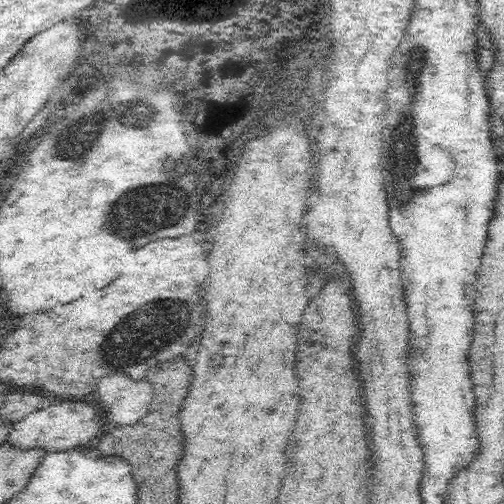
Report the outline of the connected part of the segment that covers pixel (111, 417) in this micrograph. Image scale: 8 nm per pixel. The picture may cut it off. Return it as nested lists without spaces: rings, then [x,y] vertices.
[[[124,371],[101,376],[97,382],[96,392],[100,396],[102,407],[106,410],[107,421],[112,421],[114,425],[134,425],[149,413],[156,398],[156,391],[146,377],[132,378],[131,374]]]

